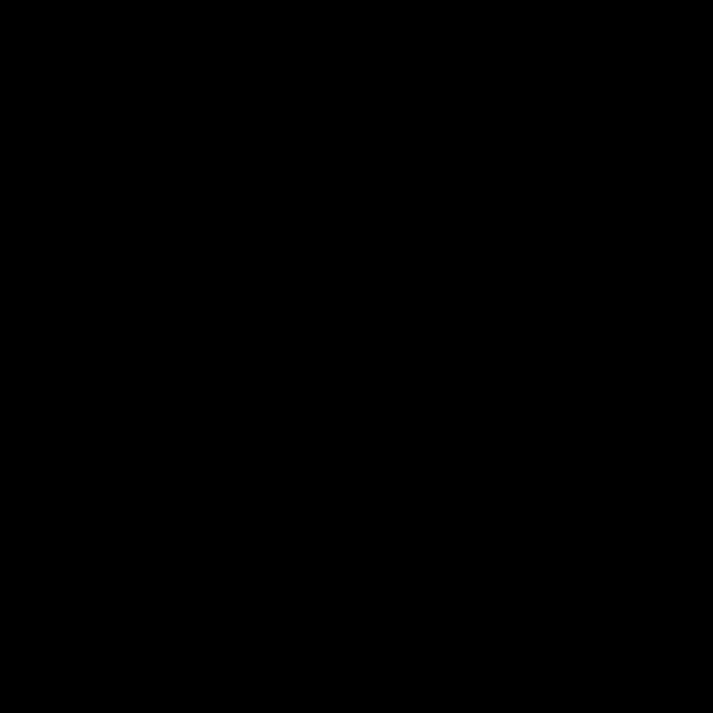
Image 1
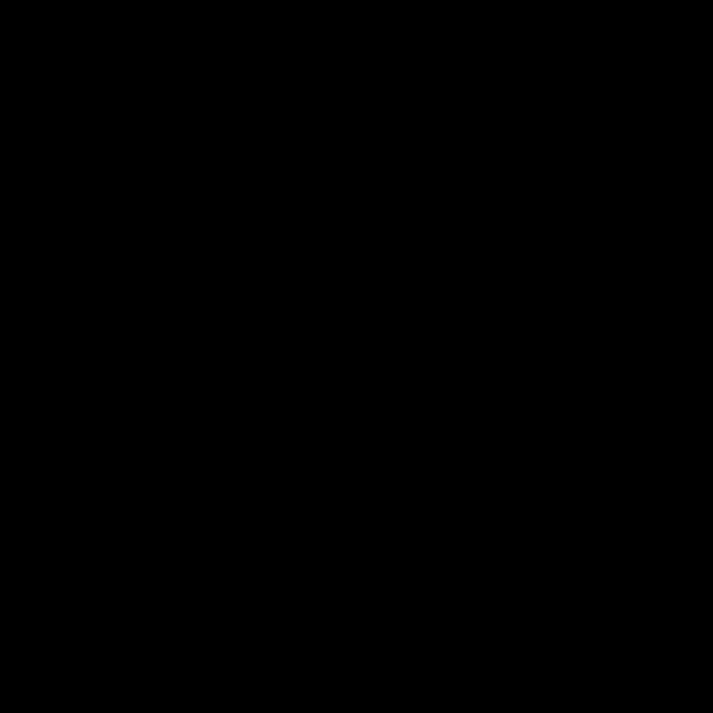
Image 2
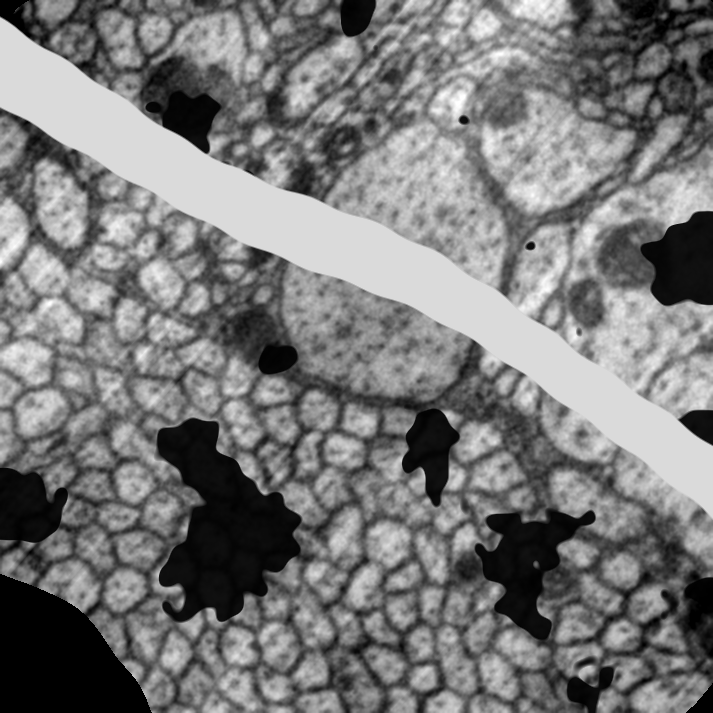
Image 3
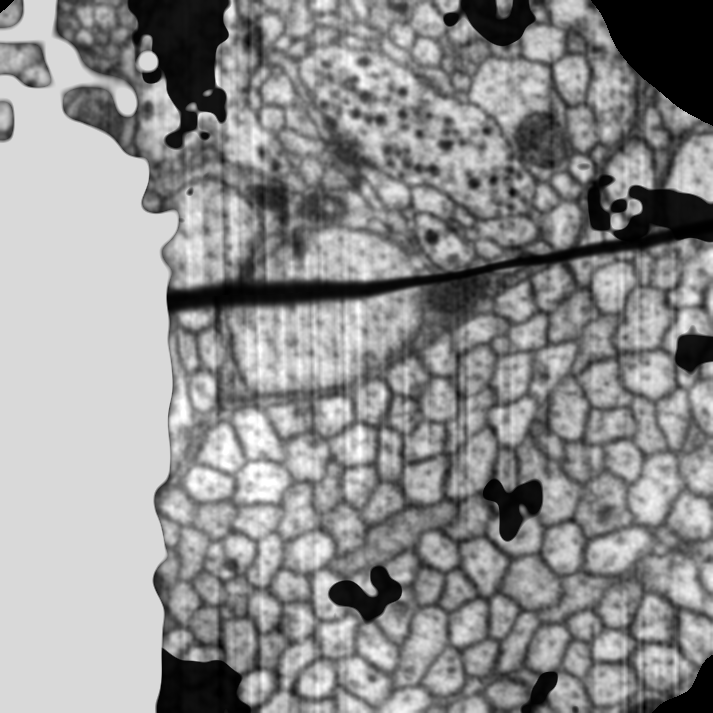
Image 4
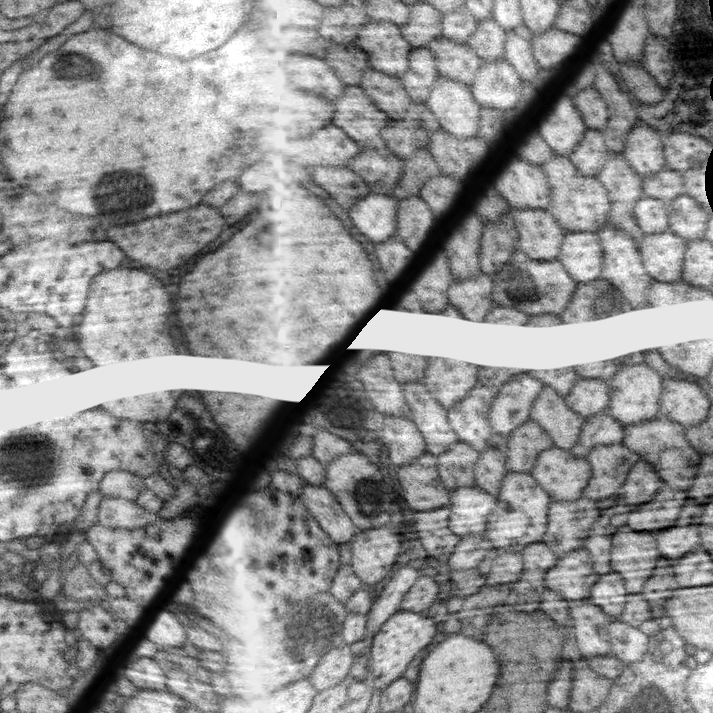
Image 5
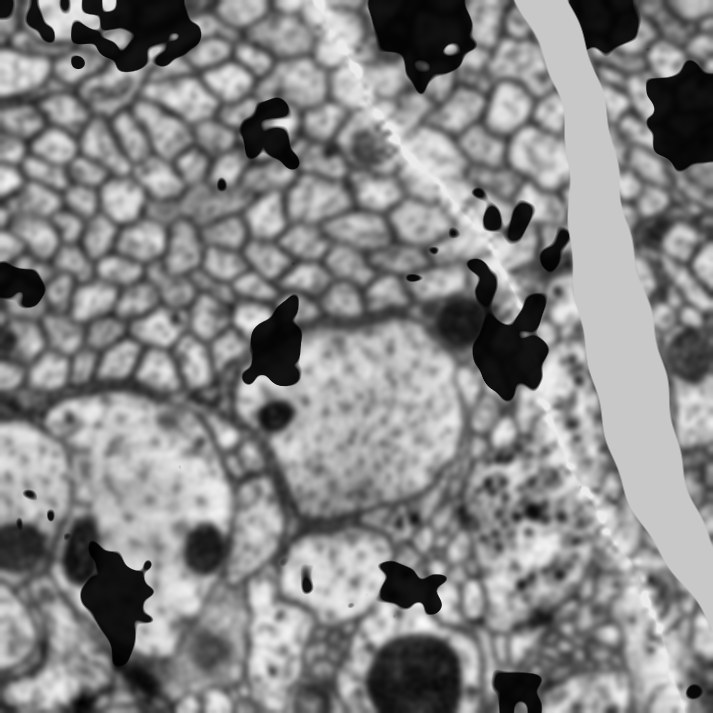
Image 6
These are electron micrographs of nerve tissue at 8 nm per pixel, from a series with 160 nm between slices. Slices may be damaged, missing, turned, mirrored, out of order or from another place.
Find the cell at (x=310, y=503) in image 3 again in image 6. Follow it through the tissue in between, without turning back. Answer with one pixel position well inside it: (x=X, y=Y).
(x=230, y=234)

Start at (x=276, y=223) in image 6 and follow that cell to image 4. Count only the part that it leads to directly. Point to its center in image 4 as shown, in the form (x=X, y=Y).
(x=422, y=483)

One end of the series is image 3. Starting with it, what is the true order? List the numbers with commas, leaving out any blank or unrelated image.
3, 4, 5, 6

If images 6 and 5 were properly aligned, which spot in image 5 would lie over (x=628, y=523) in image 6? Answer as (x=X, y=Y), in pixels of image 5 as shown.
(x=155, y=650)

